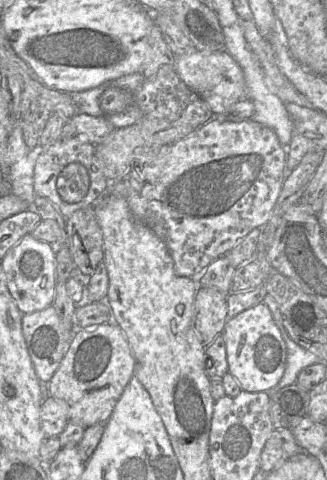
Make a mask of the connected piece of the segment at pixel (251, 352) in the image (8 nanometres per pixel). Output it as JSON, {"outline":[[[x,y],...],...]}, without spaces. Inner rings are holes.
{"outline":[[[261,302],[228,318],[222,334],[226,343],[228,372],[237,380],[241,390],[250,393],[265,392],[279,383],[286,368],[287,347],[266,304]]]}

